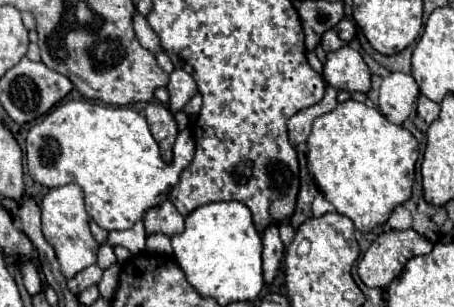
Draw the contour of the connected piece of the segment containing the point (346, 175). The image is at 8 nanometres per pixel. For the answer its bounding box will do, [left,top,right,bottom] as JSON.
[307,99,419,233]

